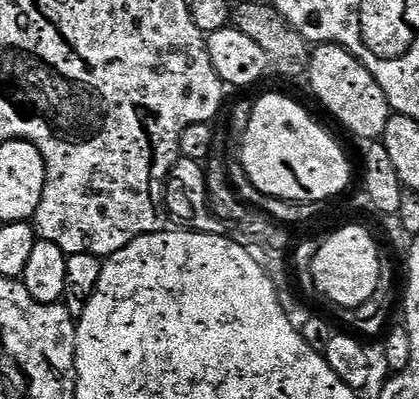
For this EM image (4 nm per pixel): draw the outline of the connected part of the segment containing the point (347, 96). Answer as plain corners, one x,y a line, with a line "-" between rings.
315,45
310,54
310,68
306,80
311,80
311,89
315,97
352,133
355,137
364,137
371,143
382,138
385,123
389,123
393,112
385,99
385,91
369,75
369,71
349,51
339,45

